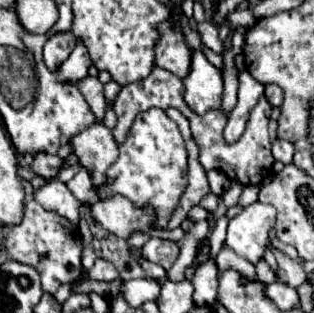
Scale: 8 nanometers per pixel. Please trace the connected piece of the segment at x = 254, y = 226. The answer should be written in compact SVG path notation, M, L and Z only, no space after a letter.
M253 203L229 221L225 245L239 257L255 265L263 259L269 245L269 231L275 225L275 211L271 205Z

